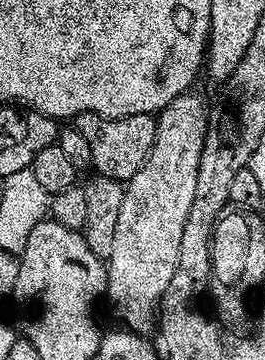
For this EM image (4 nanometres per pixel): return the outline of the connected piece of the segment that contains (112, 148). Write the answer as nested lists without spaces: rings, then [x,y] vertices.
[[[86,111],[75,116],[73,126],[79,130],[80,137],[87,142],[91,163],[96,167],[94,170],[110,179],[126,181],[133,177],[133,173],[137,173],[137,169],[141,169],[141,165],[145,165],[145,161],[153,149],[155,121],[155,115],[145,113],[110,119],[104,115]]]

